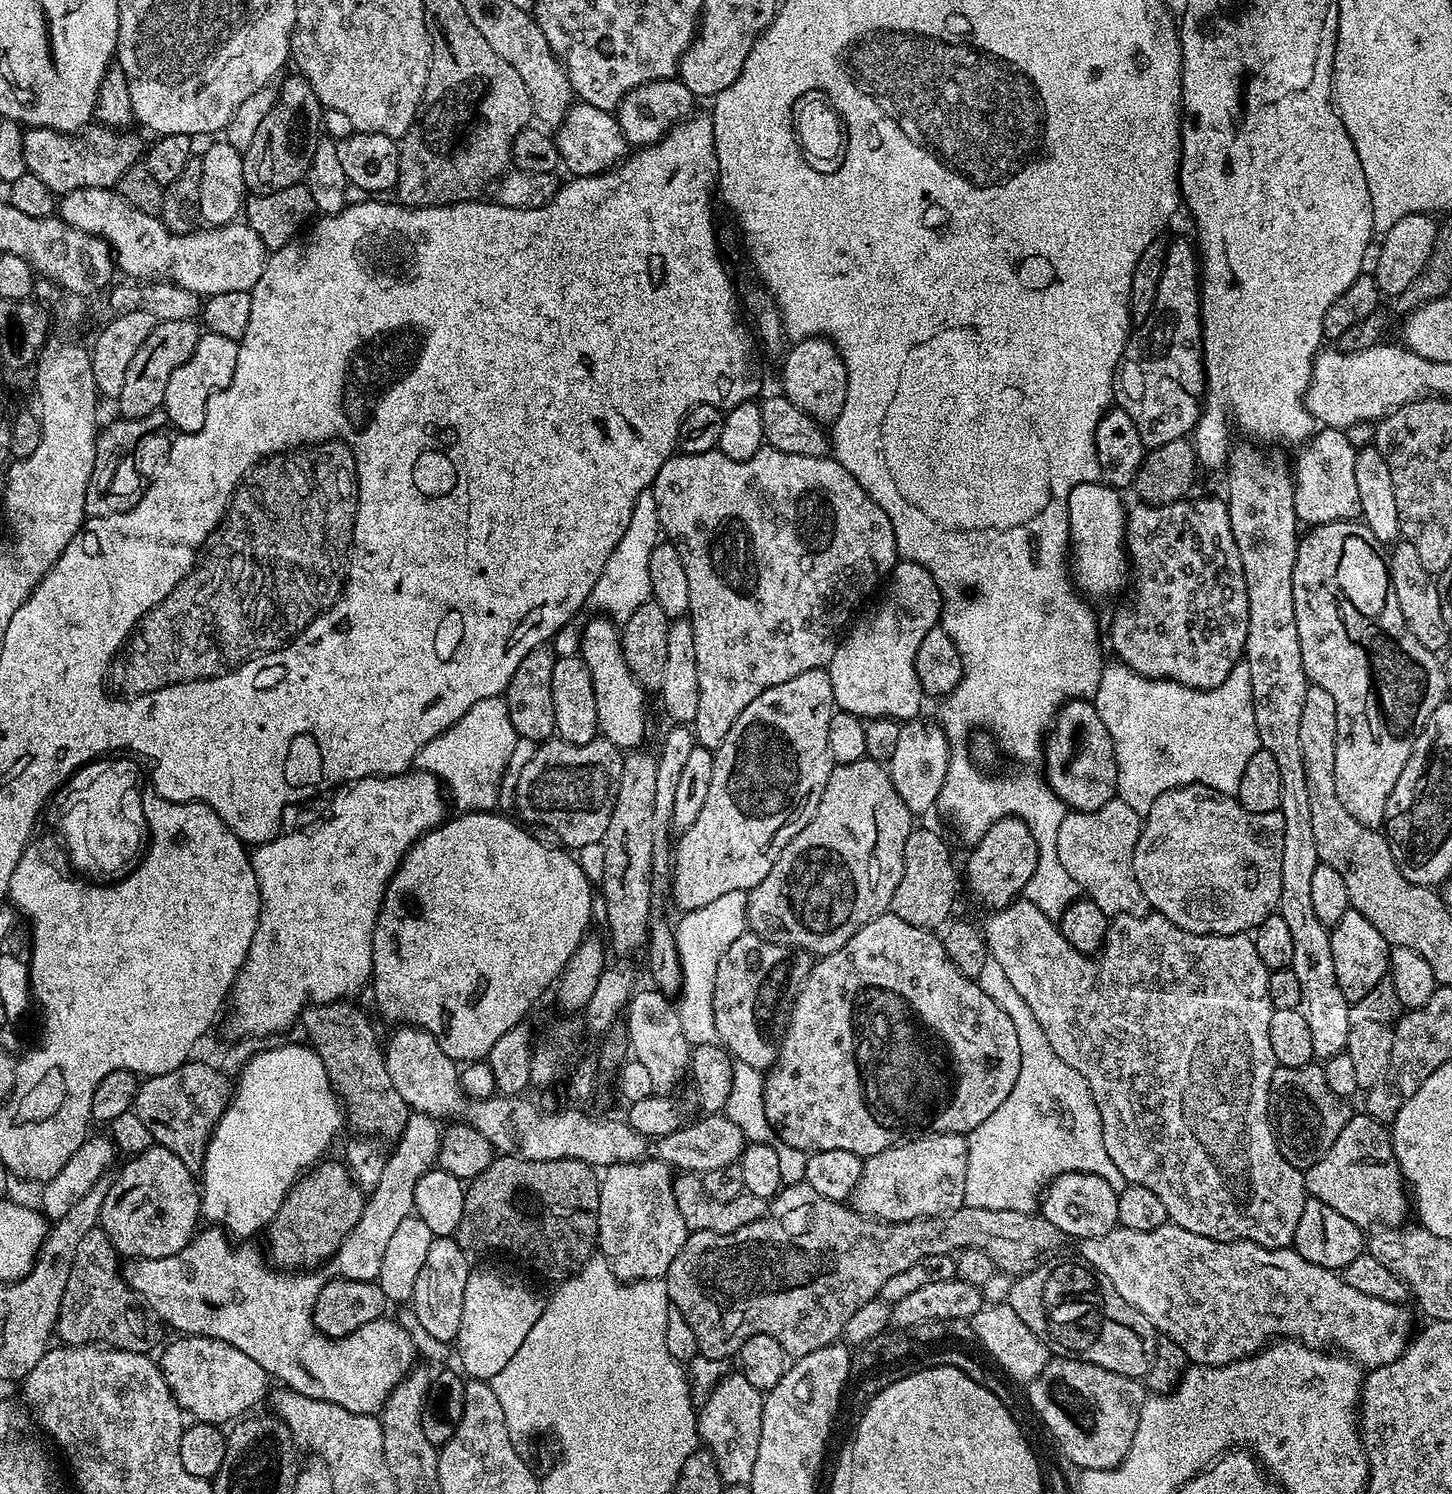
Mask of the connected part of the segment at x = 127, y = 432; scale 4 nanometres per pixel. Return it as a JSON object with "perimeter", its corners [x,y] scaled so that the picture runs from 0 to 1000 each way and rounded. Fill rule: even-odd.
{"perimeter":[[[112,274],[104,276],[94,281],[85,281],[79,286],[74,284],[68,287],[66,293],[66,306],[62,323],[59,325],[59,346],[78,345],[88,343],[99,333],[100,322],[96,322],[96,313],[94,311],[94,299],[98,292],[105,292],[116,286],[116,278]]]}

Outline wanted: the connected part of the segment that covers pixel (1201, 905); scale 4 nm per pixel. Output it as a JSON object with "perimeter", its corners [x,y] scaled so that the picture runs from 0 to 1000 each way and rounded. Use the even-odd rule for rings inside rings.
{"perimeter":[[[817,525],[815,527],[809,527],[798,533],[787,550],[787,554],[781,566],[781,588],[784,588],[784,593],[787,593],[787,598],[789,598],[789,604],[794,611],[802,613],[806,617],[809,617],[809,620],[820,625],[853,627],[862,624],[872,614],[877,612],[881,608],[883,598],[883,561],[884,560],[884,548],[882,543],[864,545],[855,539],[851,533],[845,533],[839,529],[832,527],[830,525]]]}

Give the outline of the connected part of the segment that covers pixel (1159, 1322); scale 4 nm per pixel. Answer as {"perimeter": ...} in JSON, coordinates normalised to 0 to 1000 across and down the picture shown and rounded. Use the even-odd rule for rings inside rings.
{"perimeter":[[[803,819],[798,823],[778,823],[767,821],[756,829],[743,831],[743,843],[750,849],[762,853],[767,863],[778,871],[796,888],[797,892],[811,898],[821,913],[846,913],[864,908],[871,901],[885,897],[894,897],[908,902],[908,873],[910,873],[910,857],[917,857],[916,849],[899,845],[888,834],[873,835],[860,830],[837,830],[820,826],[814,821]]]}

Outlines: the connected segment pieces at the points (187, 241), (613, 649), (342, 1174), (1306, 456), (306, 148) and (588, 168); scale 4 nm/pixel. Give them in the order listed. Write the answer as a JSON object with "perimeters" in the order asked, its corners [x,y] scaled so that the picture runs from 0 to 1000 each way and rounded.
{"perimeters":[[[[54,126],[45,129],[40,134],[40,144],[48,151],[63,158],[70,158],[76,166],[79,177],[86,182],[86,185],[94,189],[118,189],[143,199],[147,197],[156,197],[158,194],[173,195],[183,181],[186,167],[175,157],[170,149],[160,149],[151,151],[140,151],[134,155],[118,155],[110,145],[104,145],[87,135],[82,129],[76,126]]],[[[419,414],[408,415],[401,420],[399,436],[409,454],[409,470],[412,473],[413,492],[424,501],[438,502],[441,500],[446,490],[446,477],[444,475],[445,464],[441,457],[434,451],[431,440],[428,438],[427,424],[425,418]]],[[[225,776],[211,782],[202,793],[194,807],[191,807],[191,813],[189,813],[187,819],[184,820],[185,835],[183,838],[191,849],[218,850],[225,847],[238,826],[241,826],[241,823],[247,821],[247,815],[249,815],[251,799],[245,793],[237,778]]],[[[910,286],[895,303],[893,311],[891,308],[891,341],[893,349],[898,352],[922,348],[936,349],[935,323],[933,323],[935,301],[931,300],[926,290],[922,286]]],[[[196,50],[192,54],[193,62],[191,63],[190,68],[177,82],[176,86],[171,94],[171,100],[167,100],[167,119],[171,129],[187,129],[207,122],[211,118],[216,100],[222,93],[223,72],[213,55],[211,55],[208,50],[200,50]]],[[[402,68],[395,69],[391,73],[390,79],[382,86],[382,93],[388,114],[394,115],[391,116],[395,118],[410,118],[413,115],[417,115],[419,112],[424,112],[434,102],[433,93],[424,82],[424,77]]]]}

